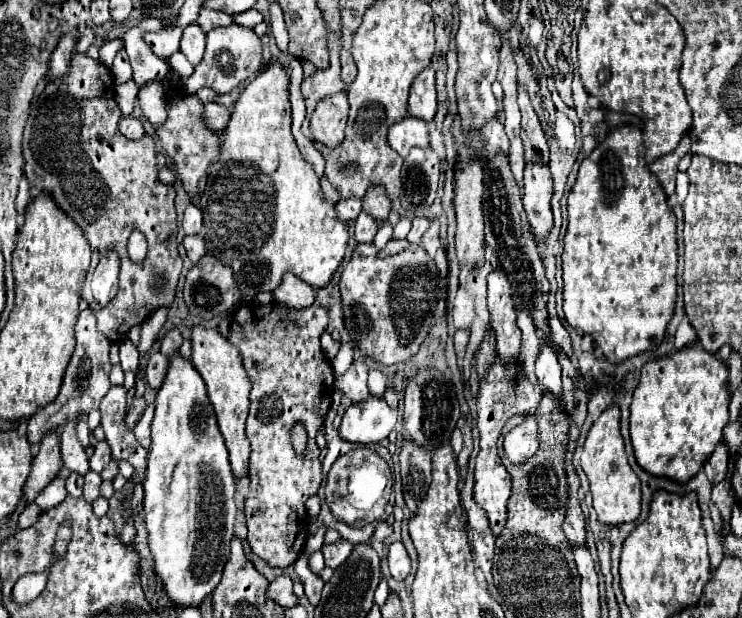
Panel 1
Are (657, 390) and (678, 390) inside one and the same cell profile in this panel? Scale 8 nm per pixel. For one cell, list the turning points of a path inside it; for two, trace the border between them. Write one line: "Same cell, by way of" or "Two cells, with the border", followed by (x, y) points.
Same cell, by way of (667, 387)

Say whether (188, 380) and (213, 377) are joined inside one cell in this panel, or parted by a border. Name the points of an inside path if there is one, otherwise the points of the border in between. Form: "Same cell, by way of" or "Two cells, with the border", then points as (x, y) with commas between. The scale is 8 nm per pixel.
Two cells, with the border (189, 360), (206, 385), (206, 392), (214, 407), (217, 423), (224, 437), (229, 455)

